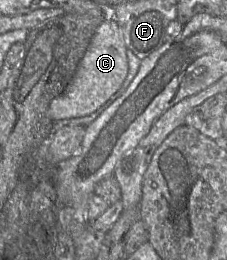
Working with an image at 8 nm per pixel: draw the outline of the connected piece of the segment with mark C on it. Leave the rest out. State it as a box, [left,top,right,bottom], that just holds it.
[50,17,128,121]

